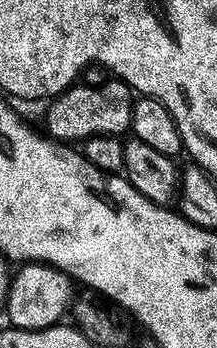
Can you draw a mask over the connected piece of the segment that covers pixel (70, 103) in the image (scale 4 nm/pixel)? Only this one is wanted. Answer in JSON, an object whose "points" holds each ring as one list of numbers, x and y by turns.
{"points":[[110,80,104,86,76,85,50,103,46,133,56,142,83,144,92,138,114,139,114,134,128,133,135,111,136,95,122,80]]}

